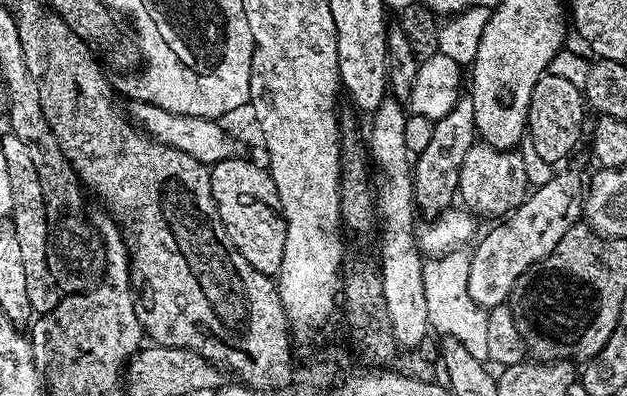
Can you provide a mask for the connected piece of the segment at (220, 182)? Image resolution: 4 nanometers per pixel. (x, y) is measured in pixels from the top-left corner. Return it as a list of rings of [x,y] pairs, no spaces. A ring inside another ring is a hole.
[[[243,156],[227,158],[211,167],[210,184],[218,204],[218,216],[222,216],[222,224],[226,224],[226,232],[238,252],[242,252],[258,272],[276,276],[282,264],[288,225],[279,211],[280,197],[272,175],[263,165],[260,166],[247,162]]]

